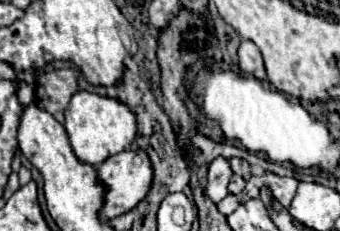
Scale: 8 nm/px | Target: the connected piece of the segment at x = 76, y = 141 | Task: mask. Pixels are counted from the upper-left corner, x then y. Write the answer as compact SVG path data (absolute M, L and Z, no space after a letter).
M76 92L64 112L64 128L70 138L70 146L76 158L90 166L100 166L106 158L130 148L136 138L136 116L130 108L118 100L104 98L92 92Z

